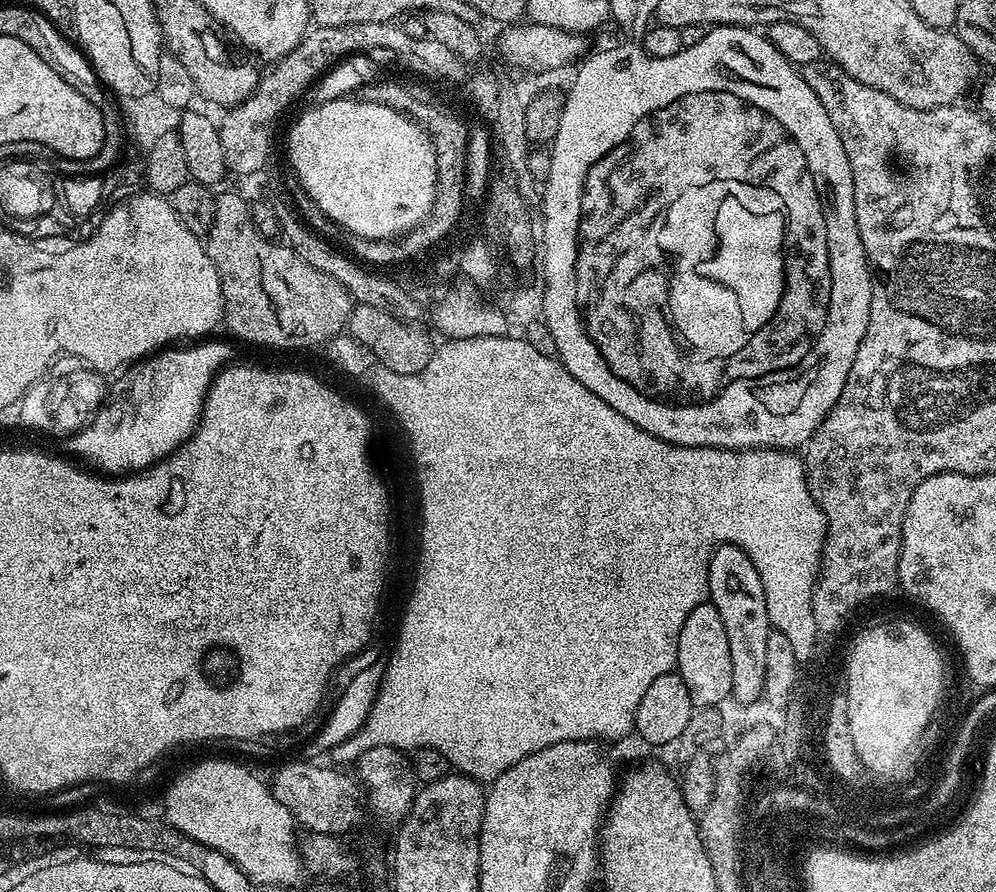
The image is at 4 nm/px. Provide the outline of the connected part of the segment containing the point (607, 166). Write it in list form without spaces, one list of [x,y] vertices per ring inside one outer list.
[[[725,24],[712,26],[707,29],[707,36],[695,43],[694,46],[681,48],[678,54],[674,54],[674,58],[660,58],[659,60],[651,58],[644,60],[639,54],[626,54],[625,52],[614,54],[611,50],[596,53],[593,51],[579,65],[581,68],[577,70],[576,77],[570,80],[572,100],[568,100],[568,112],[564,112],[564,121],[560,127],[558,158],[552,160],[552,185],[546,185],[543,194],[544,286],[542,285],[542,319],[554,336],[557,346],[556,356],[560,363],[566,366],[566,370],[570,370],[570,374],[574,374],[574,378],[578,378],[578,382],[582,382],[582,386],[586,386],[586,390],[598,394],[598,398],[602,398],[602,402],[606,402],[606,406],[614,406],[614,410],[618,410],[618,414],[630,418],[630,422],[634,422],[634,426],[642,426],[642,430],[646,430],[646,434],[654,434],[654,438],[662,438],[668,444],[677,444],[687,448],[796,450],[807,445],[808,439],[816,433],[820,423],[830,414],[834,402],[838,402],[838,394],[842,394],[842,386],[846,386],[850,366],[854,366],[854,354],[858,354],[858,346],[862,346],[862,338],[866,334],[866,326],[870,322],[874,273],[868,266],[862,238],[858,234],[858,222],[854,218],[854,178],[850,170],[850,158],[846,158],[842,138],[838,138],[838,130],[834,130],[834,122],[830,122],[830,114],[826,114],[826,106],[822,106],[822,102],[818,102],[818,94],[814,94],[814,90],[810,90],[810,86],[806,86],[801,69],[797,65],[791,64],[786,58],[782,58],[782,54],[778,54],[778,50],[774,50],[767,35],[760,33],[759,36],[758,33],[759,31],[756,30],[749,32],[749,29],[726,26]]]

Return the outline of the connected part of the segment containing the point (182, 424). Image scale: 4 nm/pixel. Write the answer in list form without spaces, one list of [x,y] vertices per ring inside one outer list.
[[[211,340],[193,343],[196,344],[193,348],[172,346],[149,355],[139,365],[140,373],[138,368],[135,375],[131,377],[132,389],[129,390],[128,397],[118,401],[117,404],[105,403],[83,428],[79,428],[77,432],[67,437],[69,452],[67,455],[77,456],[77,458],[72,457],[77,461],[85,460],[85,462],[80,461],[85,465],[93,464],[88,466],[104,474],[135,474],[151,468],[153,464],[159,464],[165,456],[169,456],[180,445],[185,444],[200,422],[200,413],[204,410],[204,400],[208,397],[208,389],[212,387],[212,381],[217,379],[218,373],[229,363],[227,346]]]

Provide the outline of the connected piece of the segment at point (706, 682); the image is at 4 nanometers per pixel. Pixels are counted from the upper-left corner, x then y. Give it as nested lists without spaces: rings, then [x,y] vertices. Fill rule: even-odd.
[[[710,602],[694,606],[694,610],[690,610],[690,618],[686,618],[682,626],[682,634],[678,634],[675,671],[680,673],[682,682],[686,682],[686,690],[690,690],[690,698],[696,708],[714,708],[731,697],[730,668],[730,645],[726,643],[722,614],[718,614]]]

